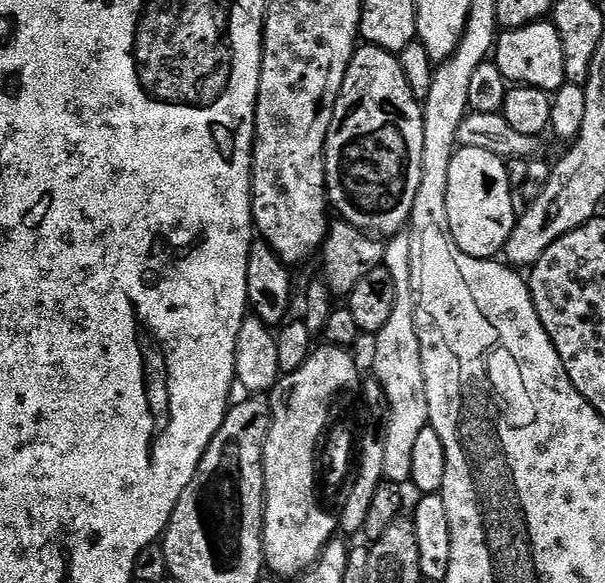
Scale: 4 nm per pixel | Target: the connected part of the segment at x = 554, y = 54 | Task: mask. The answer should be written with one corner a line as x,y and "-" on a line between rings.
547,18
529,26
500,31
493,49
493,62
511,86
536,88
554,94
562,84
568,83
561,34
557,34
554,23

